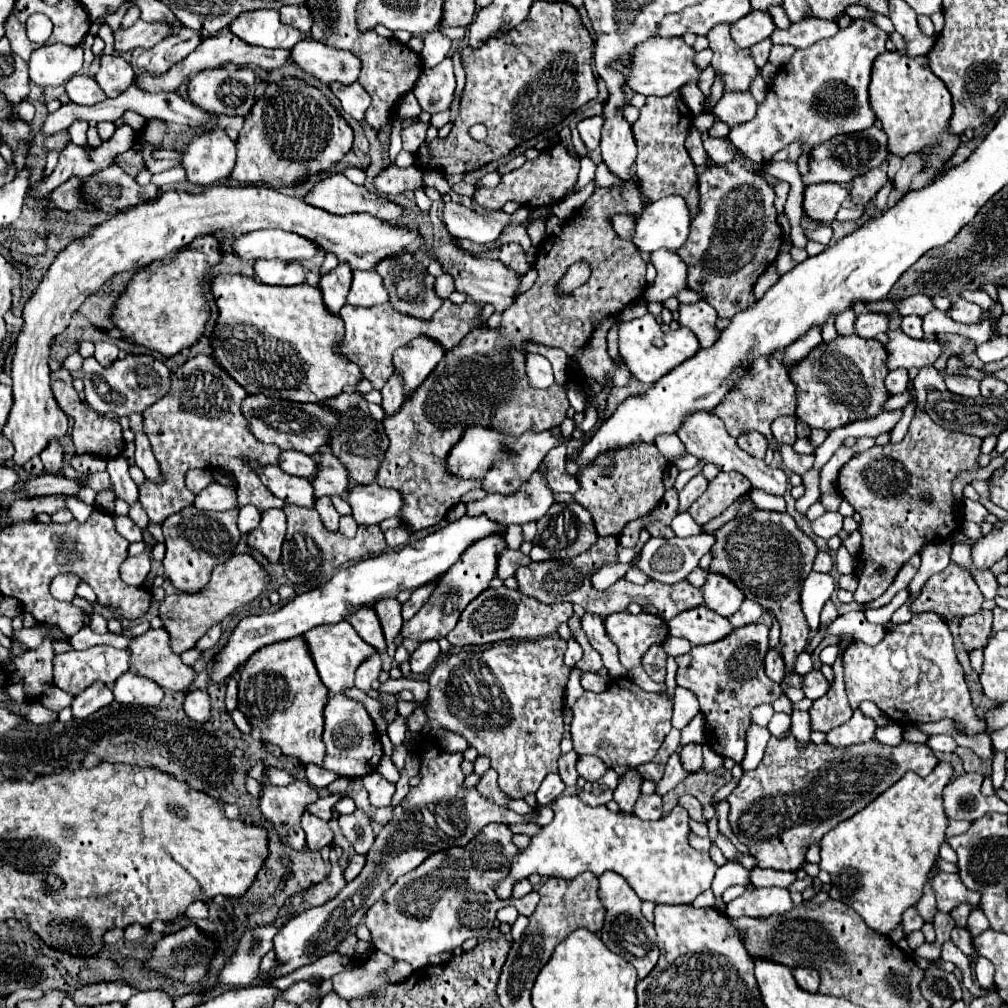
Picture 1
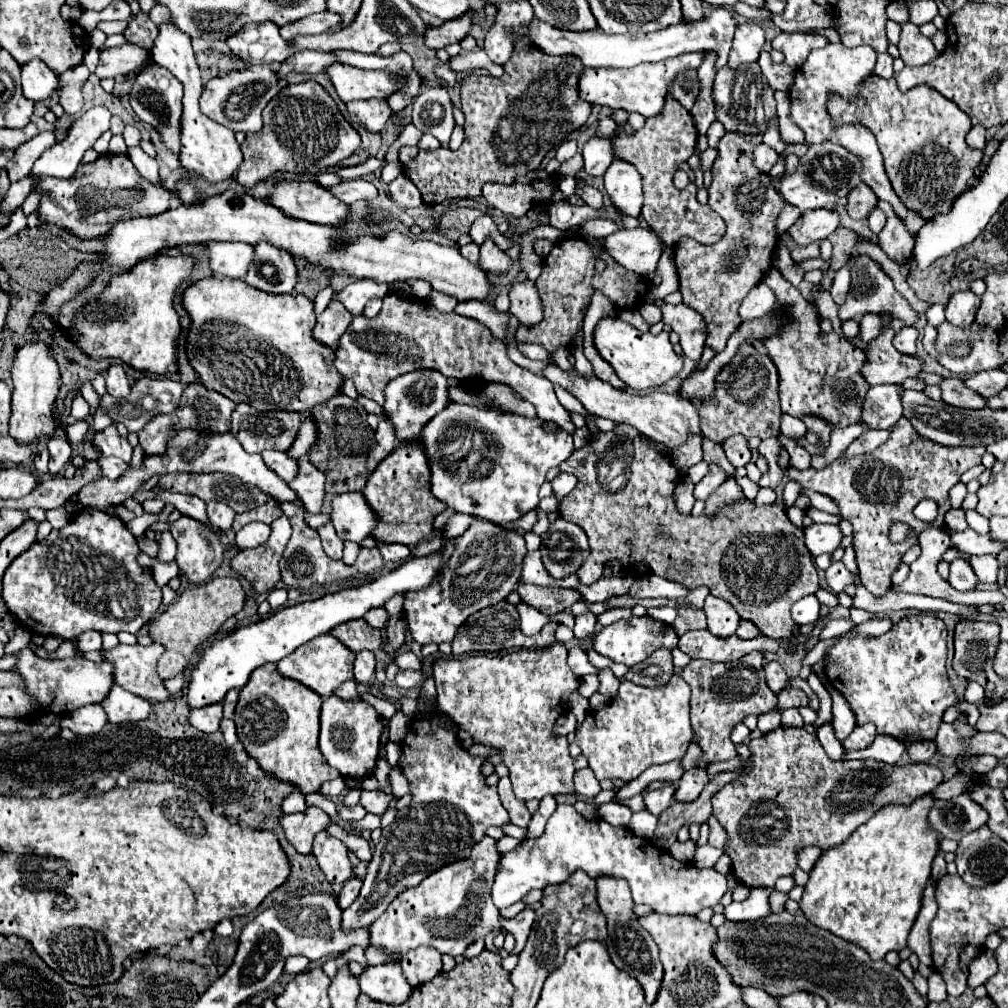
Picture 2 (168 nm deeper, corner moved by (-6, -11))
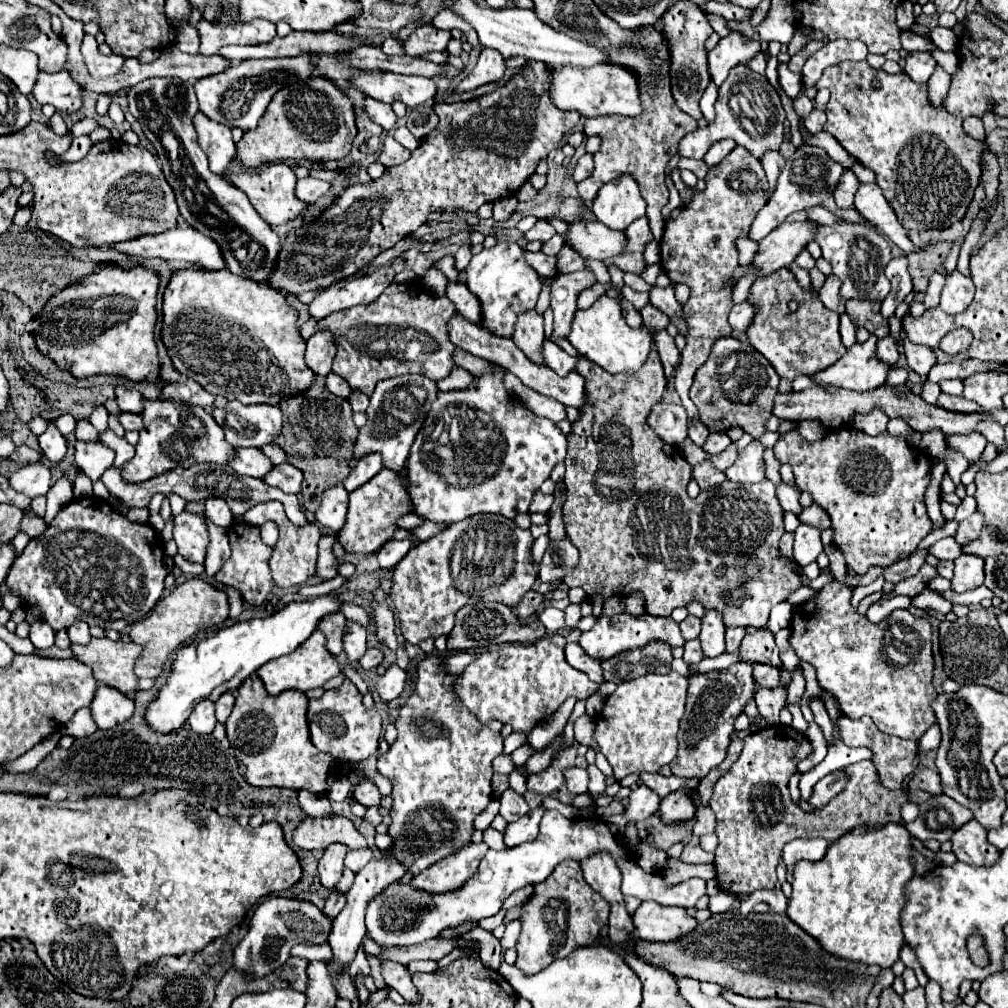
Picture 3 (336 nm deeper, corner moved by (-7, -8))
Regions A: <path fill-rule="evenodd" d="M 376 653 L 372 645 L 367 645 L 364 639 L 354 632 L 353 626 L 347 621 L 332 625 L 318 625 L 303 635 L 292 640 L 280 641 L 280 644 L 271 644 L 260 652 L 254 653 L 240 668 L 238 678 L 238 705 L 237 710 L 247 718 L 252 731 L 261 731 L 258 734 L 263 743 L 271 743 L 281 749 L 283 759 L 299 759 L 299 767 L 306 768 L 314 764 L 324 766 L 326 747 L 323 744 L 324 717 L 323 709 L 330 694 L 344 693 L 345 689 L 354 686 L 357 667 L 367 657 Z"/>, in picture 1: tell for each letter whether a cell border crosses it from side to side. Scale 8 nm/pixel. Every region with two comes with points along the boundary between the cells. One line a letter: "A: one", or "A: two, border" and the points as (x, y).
A: two, border (300, 636), (307, 646), (308, 654), (312, 659), (316, 673), (329, 694)

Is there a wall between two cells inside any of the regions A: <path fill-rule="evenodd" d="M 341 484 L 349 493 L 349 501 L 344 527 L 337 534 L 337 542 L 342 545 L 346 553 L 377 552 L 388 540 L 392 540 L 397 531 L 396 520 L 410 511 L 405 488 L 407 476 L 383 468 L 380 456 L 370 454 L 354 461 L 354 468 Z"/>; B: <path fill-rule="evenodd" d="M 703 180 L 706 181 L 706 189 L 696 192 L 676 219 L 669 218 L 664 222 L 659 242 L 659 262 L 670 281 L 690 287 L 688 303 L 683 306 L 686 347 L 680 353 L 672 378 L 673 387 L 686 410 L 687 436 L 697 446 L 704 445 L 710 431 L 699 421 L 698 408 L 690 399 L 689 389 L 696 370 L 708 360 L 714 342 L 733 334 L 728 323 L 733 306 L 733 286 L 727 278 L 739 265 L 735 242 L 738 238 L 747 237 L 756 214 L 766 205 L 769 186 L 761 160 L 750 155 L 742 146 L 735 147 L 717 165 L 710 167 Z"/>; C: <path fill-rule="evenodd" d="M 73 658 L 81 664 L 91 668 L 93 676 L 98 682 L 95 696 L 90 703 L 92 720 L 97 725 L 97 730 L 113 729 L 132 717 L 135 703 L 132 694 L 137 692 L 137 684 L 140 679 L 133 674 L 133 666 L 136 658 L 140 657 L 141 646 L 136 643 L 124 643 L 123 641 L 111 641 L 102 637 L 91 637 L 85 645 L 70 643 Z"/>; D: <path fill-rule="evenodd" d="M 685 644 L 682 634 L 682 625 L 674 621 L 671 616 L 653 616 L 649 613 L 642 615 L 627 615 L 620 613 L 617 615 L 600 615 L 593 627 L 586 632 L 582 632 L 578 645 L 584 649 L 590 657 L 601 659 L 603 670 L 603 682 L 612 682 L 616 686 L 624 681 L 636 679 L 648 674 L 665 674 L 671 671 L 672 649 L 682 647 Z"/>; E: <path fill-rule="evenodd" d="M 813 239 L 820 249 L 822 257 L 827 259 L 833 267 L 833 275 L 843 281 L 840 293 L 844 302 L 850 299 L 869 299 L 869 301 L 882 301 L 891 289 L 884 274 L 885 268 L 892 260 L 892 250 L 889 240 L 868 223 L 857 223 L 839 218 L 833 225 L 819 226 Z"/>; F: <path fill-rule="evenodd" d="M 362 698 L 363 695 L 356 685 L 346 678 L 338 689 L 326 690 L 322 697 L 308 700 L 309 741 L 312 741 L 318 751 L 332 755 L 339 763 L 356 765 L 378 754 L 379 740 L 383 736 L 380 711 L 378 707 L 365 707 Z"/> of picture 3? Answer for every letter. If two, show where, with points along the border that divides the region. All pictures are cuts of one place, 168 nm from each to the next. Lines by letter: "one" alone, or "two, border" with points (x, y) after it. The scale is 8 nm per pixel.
A: two, border (383, 468), (364, 484), (349, 493)
B: one
C: two, border (98, 683), (107, 684), (131, 697)
D: two, border (672, 648), (663, 640), (654, 639), (649, 640), (643, 645), (624, 649), (601, 660)
E: one
F: one

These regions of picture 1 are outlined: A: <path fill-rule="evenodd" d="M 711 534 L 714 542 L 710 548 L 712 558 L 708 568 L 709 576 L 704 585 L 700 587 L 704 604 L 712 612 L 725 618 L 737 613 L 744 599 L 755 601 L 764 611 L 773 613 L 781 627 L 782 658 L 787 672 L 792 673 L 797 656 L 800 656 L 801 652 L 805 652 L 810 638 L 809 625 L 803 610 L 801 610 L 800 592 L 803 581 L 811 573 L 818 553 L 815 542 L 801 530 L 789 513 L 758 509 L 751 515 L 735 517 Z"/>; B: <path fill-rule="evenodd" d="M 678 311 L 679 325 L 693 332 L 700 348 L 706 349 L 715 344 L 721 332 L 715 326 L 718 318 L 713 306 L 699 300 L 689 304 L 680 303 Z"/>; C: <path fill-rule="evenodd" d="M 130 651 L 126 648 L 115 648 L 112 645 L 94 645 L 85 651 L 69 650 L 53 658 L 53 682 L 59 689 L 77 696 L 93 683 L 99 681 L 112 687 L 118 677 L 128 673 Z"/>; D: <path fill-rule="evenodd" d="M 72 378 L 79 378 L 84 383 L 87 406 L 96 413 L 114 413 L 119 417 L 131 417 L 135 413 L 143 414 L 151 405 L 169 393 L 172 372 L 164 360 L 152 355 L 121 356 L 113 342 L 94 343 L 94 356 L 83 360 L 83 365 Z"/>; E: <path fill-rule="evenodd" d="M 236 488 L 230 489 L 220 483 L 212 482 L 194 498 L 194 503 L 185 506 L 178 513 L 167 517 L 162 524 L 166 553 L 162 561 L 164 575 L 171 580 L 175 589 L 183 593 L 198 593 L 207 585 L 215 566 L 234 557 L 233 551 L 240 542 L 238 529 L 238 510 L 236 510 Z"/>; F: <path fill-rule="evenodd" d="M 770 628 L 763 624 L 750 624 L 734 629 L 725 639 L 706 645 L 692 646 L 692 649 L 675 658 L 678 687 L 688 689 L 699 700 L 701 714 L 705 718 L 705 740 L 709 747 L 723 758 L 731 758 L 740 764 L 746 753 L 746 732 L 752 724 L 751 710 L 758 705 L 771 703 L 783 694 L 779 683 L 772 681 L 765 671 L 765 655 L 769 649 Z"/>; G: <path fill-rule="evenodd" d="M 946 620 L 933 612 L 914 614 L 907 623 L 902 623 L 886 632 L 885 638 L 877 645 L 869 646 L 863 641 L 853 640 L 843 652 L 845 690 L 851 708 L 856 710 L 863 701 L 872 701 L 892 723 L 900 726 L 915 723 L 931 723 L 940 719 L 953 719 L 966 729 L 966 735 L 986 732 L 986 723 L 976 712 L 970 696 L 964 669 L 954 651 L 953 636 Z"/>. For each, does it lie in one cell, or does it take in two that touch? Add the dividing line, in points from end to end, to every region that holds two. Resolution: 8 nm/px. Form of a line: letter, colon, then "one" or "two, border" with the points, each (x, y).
A: two, border (709, 573), (715, 572), (726, 576), (745, 598)
B: one
C: one
D: two, border (94, 356), (102, 365), (109, 365), (121, 356)
E: two, border (191, 504), (197, 508), (213, 511), (235, 509)
F: one
G: one

